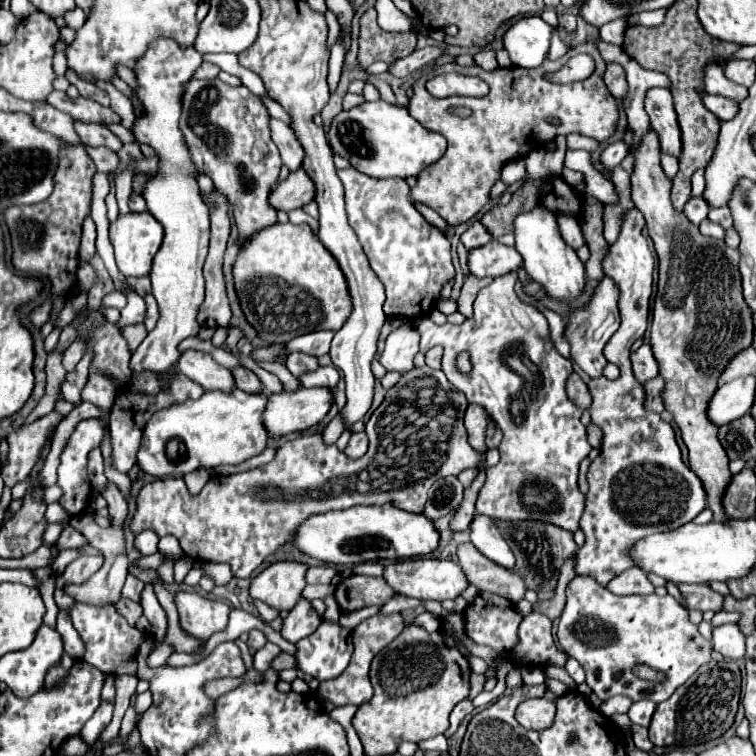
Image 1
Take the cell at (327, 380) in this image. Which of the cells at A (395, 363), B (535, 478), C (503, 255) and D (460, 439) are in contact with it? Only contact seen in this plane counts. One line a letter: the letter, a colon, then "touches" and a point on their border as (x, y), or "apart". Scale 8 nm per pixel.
A: apart
B: apart
C: apart
D: apart

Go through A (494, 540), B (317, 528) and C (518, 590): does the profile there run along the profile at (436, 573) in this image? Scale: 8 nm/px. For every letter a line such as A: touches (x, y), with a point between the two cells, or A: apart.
A: apart
B: touches (409, 558)
C: touches (462, 570)

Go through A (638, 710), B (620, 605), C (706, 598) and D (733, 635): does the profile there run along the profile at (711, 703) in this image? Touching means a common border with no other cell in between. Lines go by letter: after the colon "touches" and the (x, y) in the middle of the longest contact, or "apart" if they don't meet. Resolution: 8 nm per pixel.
A: touches (652, 715)
B: touches (684, 683)
C: apart
D: touches (733, 659)

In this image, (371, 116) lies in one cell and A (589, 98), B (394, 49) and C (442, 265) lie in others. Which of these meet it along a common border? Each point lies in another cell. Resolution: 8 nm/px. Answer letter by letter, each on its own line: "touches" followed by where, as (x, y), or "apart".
A: touches (431, 131)
B: apart
C: touches (376, 177)

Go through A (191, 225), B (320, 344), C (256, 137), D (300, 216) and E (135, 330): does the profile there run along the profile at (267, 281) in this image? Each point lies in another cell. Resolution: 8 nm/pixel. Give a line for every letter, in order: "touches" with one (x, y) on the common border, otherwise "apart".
A: apart
B: touches (308, 333)
C: touches (256, 232)
D: touches (303, 223)
E: apart

